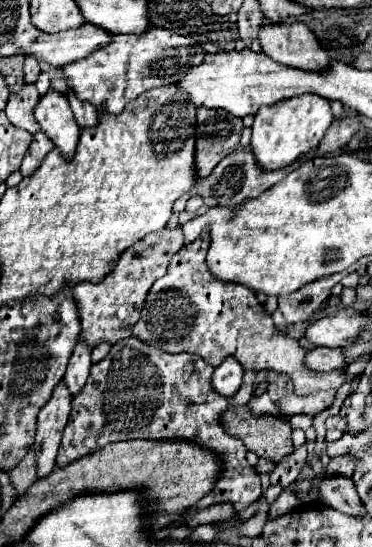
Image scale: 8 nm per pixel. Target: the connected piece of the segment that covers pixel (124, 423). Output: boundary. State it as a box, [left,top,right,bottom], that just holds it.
[57,337,263,511]

